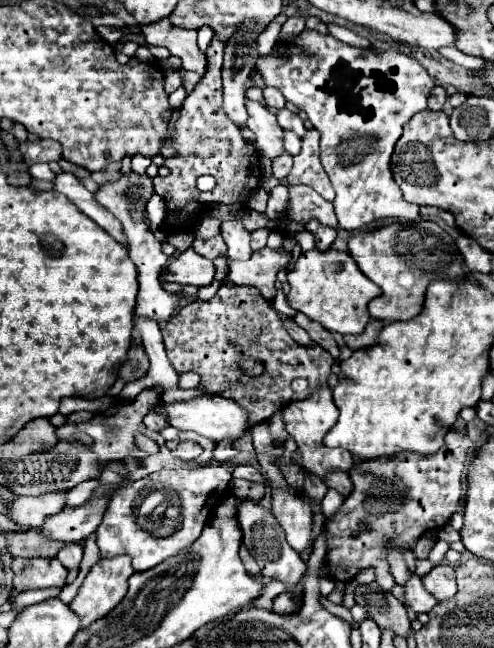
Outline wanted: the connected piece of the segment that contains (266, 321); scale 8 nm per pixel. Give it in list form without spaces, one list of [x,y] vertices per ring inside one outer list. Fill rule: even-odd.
[[[220,286],[208,302],[194,300],[162,326],[162,336],[174,370],[198,372],[198,390],[206,396],[236,400],[236,404],[248,412],[248,426],[270,420],[274,412],[282,410],[284,404],[290,404],[292,400],[304,400],[308,394],[294,392],[292,382],[304,378],[316,390],[328,382],[334,364],[330,352],[320,348],[316,342],[310,346],[296,344],[284,330],[274,306],[252,286]],[[248,356],[264,362],[266,372],[262,376],[250,378],[240,372],[238,362]]]

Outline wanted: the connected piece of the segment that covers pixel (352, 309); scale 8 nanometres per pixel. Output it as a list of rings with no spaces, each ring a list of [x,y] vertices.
[[[308,250],[302,252],[298,262],[294,264],[292,270],[286,274],[288,280],[288,294],[286,300],[288,304],[296,310],[312,318],[314,322],[322,324],[330,332],[338,334],[360,334],[364,332],[370,314],[368,314],[368,302],[378,298],[382,290],[366,278],[354,258],[348,252],[338,252],[338,250]]]

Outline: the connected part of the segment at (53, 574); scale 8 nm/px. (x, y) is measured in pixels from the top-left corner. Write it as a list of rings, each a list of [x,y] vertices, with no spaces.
[[[14,558],[12,572],[18,592],[64,586],[68,576],[68,570],[56,558]]]

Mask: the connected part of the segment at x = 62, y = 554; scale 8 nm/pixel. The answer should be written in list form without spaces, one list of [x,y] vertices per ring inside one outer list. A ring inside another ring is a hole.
[[[68,544],[68,546],[64,546],[60,552],[58,552],[58,556],[56,556],[68,570],[70,568],[76,568],[78,564],[80,564],[80,560],[82,560],[82,546],[80,544]]]

